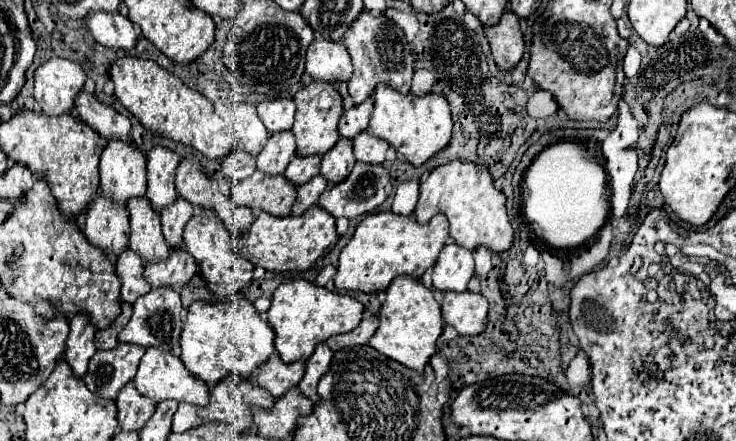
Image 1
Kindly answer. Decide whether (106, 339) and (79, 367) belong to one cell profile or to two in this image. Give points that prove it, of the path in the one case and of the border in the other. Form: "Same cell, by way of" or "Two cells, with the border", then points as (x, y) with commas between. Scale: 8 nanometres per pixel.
Two cells, with the border (95, 332), (93, 344), (95, 344), (97, 352)

